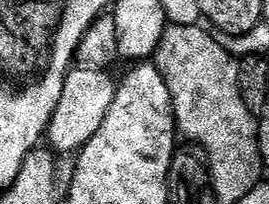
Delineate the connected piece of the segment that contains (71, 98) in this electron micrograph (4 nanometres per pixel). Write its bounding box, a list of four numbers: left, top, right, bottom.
[45,65,117,155]

